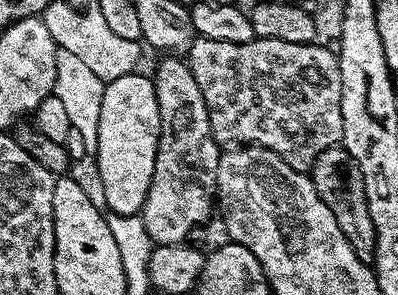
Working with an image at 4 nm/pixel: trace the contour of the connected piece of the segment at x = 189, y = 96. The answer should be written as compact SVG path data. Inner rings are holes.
M164 59L156 67L156 75L152 79L156 90L156 104L160 118L160 136L154 161L154 173L146 193L146 201L142 212L144 231L153 240L153 244L174 245L189 242L192 234L214 215L214 191L216 166L222 154L221 144L217 143L210 129L208 107L202 97L202 89L198 89L198 81L194 81L194 73L187 62L180 59Z

